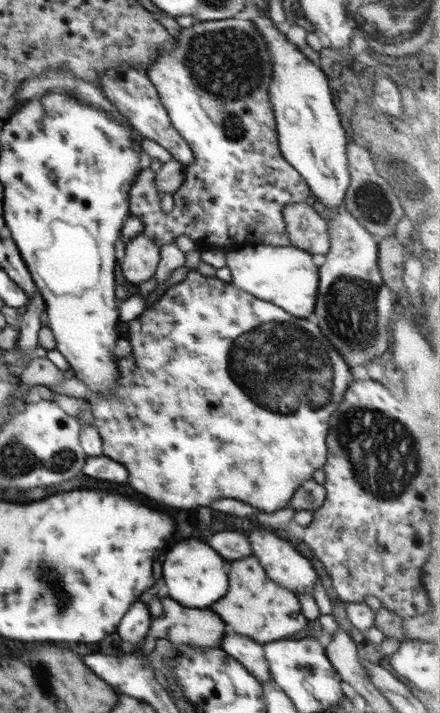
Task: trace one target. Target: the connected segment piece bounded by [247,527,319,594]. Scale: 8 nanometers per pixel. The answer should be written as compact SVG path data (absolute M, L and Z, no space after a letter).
M263 527L252 530L247 534L254 556L260 560L264 566L266 574L274 578L274 582L290 590L294 594L299 592L309 592L313 594L314 585L319 582L318 574L310 560L298 552L290 542L278 537L274 531Z

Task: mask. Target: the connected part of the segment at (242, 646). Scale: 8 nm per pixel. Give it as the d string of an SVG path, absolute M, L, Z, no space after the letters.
M230 630L230 632L226 632L226 638L224 638L224 642L221 642L220 648L241 662L261 684L271 681L269 666L264 658L264 650L258 642L250 640L248 636L234 634Z

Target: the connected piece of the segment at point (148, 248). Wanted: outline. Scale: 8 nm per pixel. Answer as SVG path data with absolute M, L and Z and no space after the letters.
M144 233L137 234L125 244L125 257L120 262L123 276L132 286L140 286L155 276L161 259L161 247Z

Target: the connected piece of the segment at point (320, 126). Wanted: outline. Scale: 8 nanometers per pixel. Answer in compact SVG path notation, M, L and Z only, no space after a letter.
M259 10L258 16L251 21L256 25L258 32L264 37L271 62L273 73L269 84L270 103L276 119L277 137L282 156L302 175L310 190L329 210L343 204L345 192L350 184L350 175L347 161L347 144L350 142L345 135L344 127L338 109L333 104L333 97L326 73L316 66L306 55L292 44L284 33L274 27L272 19Z

